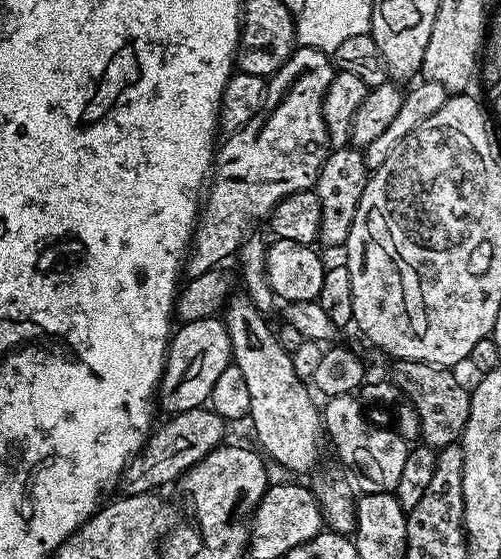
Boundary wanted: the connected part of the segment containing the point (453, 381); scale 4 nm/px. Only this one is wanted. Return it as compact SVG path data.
M421 361L395 362L396 370L390 374L391 380L400 388L401 394L408 398L409 403L418 411L420 420L420 436L425 446L437 451L447 445L455 445L460 440L466 427L466 419L470 415L470 393L455 377L448 367L427 365Z

